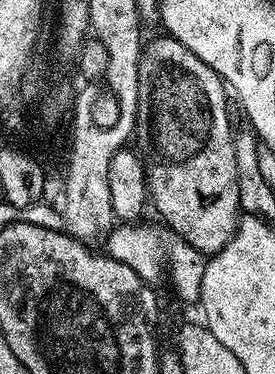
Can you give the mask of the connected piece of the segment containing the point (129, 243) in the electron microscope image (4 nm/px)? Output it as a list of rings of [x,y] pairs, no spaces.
[[[120,223],[110,234],[112,249],[110,256],[118,263],[126,263],[130,271],[134,271],[141,279],[149,283],[157,283],[163,277],[169,277],[176,293],[184,301],[199,302],[202,291],[202,275],[204,274],[205,254],[200,253],[190,243],[186,243],[177,233],[163,224],[140,225],[141,223]]]

